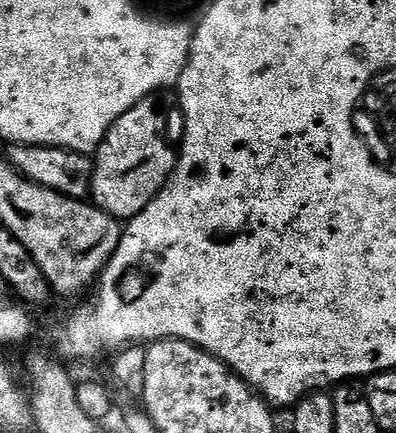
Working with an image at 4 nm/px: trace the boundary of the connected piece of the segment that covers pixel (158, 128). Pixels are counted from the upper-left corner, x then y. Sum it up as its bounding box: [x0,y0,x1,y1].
[92,95,177,220]

